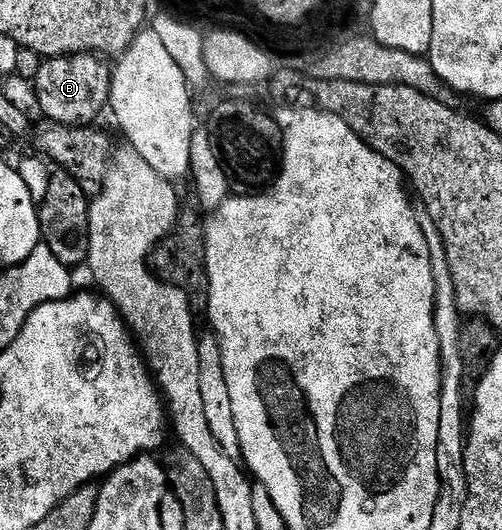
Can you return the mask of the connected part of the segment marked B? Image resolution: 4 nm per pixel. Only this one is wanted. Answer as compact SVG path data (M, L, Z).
M80 51L77 55L56 55L47 58L43 62L40 73L32 80L32 87L38 90L38 103L42 106L42 111L47 120L54 120L58 123L71 125L86 125L94 121L102 110L107 110L110 102L110 86L114 80L111 64L106 64L105 58L97 54Z

